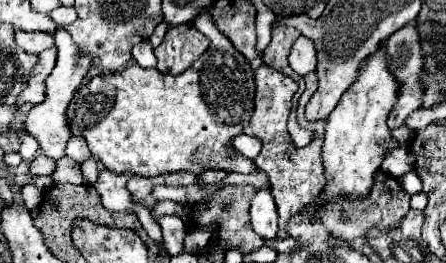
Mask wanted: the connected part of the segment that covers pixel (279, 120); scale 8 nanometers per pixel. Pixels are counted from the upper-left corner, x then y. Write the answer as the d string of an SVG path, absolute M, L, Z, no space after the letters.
M261 65L255 71L255 81L257 81L257 95L255 95L255 111L251 115L249 125L245 127L245 133L255 135L263 141L263 149L255 159L257 169L265 171L269 177L269 189L273 193L275 205L277 205L277 213L279 213L279 227L285 229L287 221L295 215L301 213L311 201L317 199L317 195L323 191L327 179L323 175L323 159L321 159L321 145L323 145L323 129L325 129L325 121L317 121L317 123L307 123L313 125L315 129L315 139L303 147L297 149L291 143L291 137L287 133L287 117L291 111L291 99L299 89L299 83L293 81L291 77L287 77L285 73Z

